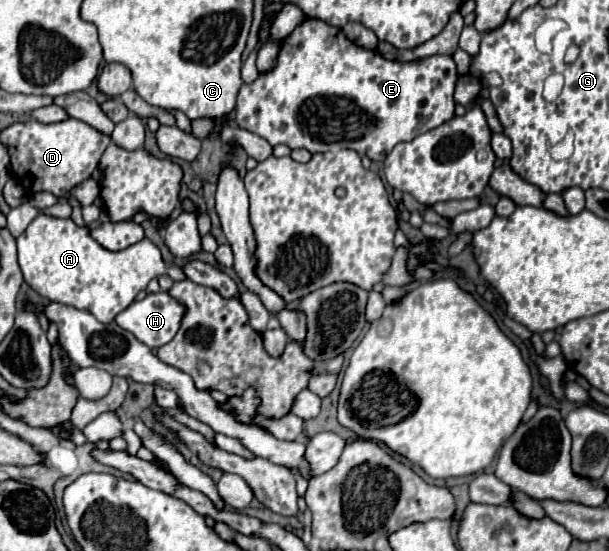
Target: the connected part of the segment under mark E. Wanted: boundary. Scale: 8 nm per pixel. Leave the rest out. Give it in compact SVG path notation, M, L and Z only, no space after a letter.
M306 17L280 47L278 63L272 71L260 73L250 85L242 85L236 101L236 125L264 137L272 147L288 145L290 149L308 149L310 153L354 149L372 161L384 161L394 145L442 125L454 117L454 85L458 73L450 55L432 55L416 61L390 61L378 51L354 45L342 29L324 21Z

